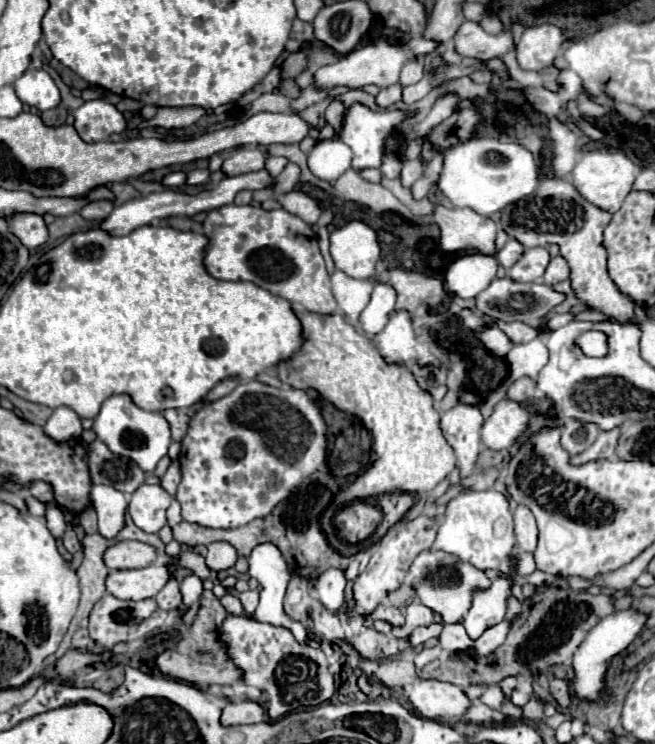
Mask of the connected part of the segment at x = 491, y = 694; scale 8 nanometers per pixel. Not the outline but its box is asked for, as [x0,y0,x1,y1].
[480,686,506,708]

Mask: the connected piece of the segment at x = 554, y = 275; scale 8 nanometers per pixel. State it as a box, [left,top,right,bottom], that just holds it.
[544,256,570,286]

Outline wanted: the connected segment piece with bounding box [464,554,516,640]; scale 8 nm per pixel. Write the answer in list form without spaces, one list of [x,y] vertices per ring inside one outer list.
[[[512,554],[502,566],[506,576],[498,576],[496,580],[492,580],[488,588],[474,592],[472,606],[464,618],[464,626],[470,638],[476,640],[488,626],[494,626],[500,620],[504,620],[508,610],[508,598],[512,596],[512,586],[514,586],[512,576],[516,574],[514,558],[516,556]]]

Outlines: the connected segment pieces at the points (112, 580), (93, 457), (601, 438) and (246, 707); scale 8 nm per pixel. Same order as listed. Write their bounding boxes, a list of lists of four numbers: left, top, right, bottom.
[[106,564,170,600],[90,440,148,494],[572,428,620,464],[222,700,268,726]]

